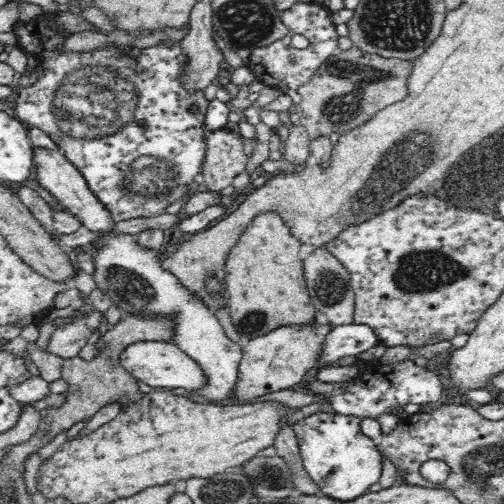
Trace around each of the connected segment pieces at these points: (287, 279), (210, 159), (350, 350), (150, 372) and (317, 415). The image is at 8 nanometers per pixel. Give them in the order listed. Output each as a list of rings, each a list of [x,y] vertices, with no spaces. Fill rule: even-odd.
[[[276,212],[260,214],[252,220],[252,224],[234,245],[234,258],[230,258],[230,278],[226,278],[227,304],[233,325],[240,336],[248,336],[250,340],[268,334],[280,325],[304,325],[314,322],[317,310],[310,303],[309,291],[303,272],[303,262],[300,260],[302,243],[291,235],[286,221]]]
[[[224,130],[210,134],[202,173],[205,189],[220,191],[230,186],[234,177],[244,170],[247,158],[238,136]]]
[[[350,324],[335,326],[332,328],[322,353],[324,356],[320,358],[317,369],[324,366],[335,366],[336,360],[342,356],[354,356],[359,352],[364,352],[379,344],[376,333],[372,327],[365,324]]]
[[[138,341],[138,346],[126,350],[126,372],[130,372],[140,382],[148,384],[154,390],[186,388],[198,390],[208,384],[208,377],[197,364],[196,359],[189,357],[176,344],[168,341]]]
[[[314,412],[298,418],[293,426],[304,468],[326,496],[354,500],[380,481],[383,456],[377,440],[362,432],[360,419],[338,413]]]

